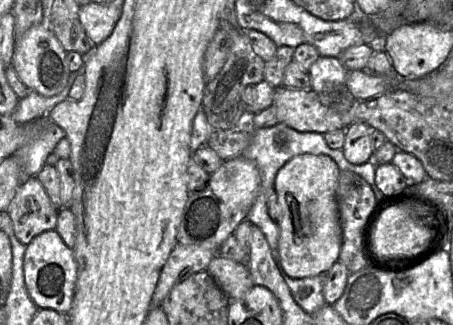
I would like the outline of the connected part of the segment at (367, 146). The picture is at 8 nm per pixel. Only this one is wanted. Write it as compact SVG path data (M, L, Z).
M354 122L346 129L341 148L346 160L354 165L366 163L374 150L371 135L374 128L364 122Z

